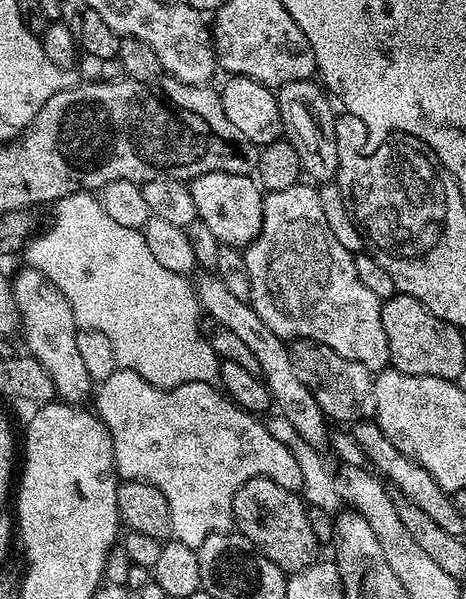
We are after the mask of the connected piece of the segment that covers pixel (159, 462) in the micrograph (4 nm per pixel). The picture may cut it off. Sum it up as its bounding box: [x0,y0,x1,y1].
[94,367,302,549]

